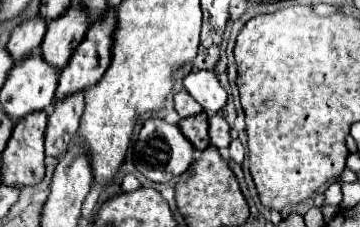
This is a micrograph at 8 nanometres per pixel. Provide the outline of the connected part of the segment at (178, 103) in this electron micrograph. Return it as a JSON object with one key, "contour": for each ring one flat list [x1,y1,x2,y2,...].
{"contour":[[179,91,175,95,175,111,179,113,179,117,191,117,191,115,199,115,203,107,187,91]]}

